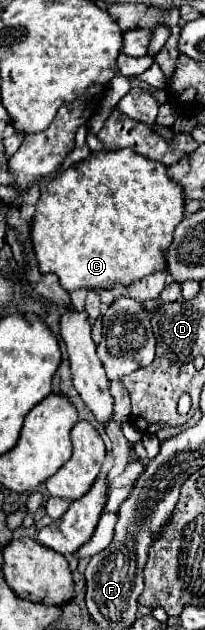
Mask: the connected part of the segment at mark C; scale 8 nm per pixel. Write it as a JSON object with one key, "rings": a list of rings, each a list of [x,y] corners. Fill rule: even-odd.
{"rings":[[[119,149],[119,151],[99,151],[99,153],[91,153],[85,161],[67,167],[61,175],[57,175],[53,181],[49,181],[47,185],[41,187],[41,197],[35,205],[35,215],[31,219],[31,243],[33,243],[33,251],[39,263],[39,271],[41,273],[55,273],[59,277],[59,283],[65,291],[75,291],[75,289],[111,289],[113,285],[131,285],[151,273],[157,271],[165,271],[165,259],[163,259],[163,251],[171,245],[173,239],[173,229],[179,223],[179,219],[183,219],[183,189],[173,183],[167,177],[167,167],[159,161],[151,161],[143,155],[137,155],[133,149]]]}

